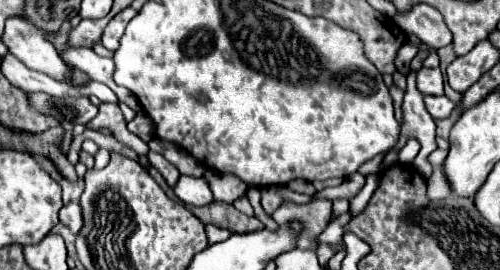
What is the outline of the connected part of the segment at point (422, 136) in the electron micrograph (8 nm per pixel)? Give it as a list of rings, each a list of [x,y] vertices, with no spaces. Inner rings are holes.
[[[410,70],[408,74],[408,86],[406,86],[404,102],[402,102],[400,134],[392,150],[402,148],[408,138],[414,138],[420,142],[420,151],[414,159],[413,166],[424,178],[428,179],[432,175],[433,167],[427,157],[432,150],[436,150],[436,142],[434,142],[436,124],[424,106],[424,94],[416,88],[416,70]]]

